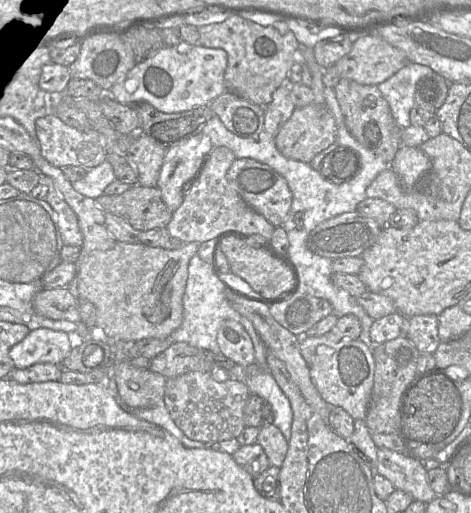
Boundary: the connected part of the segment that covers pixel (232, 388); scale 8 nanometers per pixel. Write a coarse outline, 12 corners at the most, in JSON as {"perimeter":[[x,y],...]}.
{"perimeter":[[194,371],[166,380],[164,403],[189,439],[244,430],[245,382]]}

